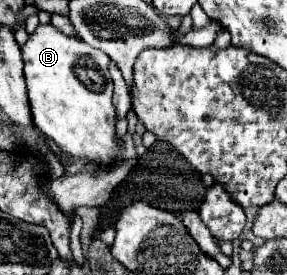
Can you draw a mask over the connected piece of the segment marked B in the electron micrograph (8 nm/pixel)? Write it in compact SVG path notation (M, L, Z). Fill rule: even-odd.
M52 24L38 26L36 32L28 38L26 46L22 48L24 58L24 74L28 84L28 100L32 108L32 120L36 128L56 142L56 146L68 154L72 160L88 160L100 170L112 168L120 154L124 152L122 138L116 136L116 108L112 104L112 80L108 74L108 62L110 58L96 48L90 48L78 38L70 38L62 34Z

